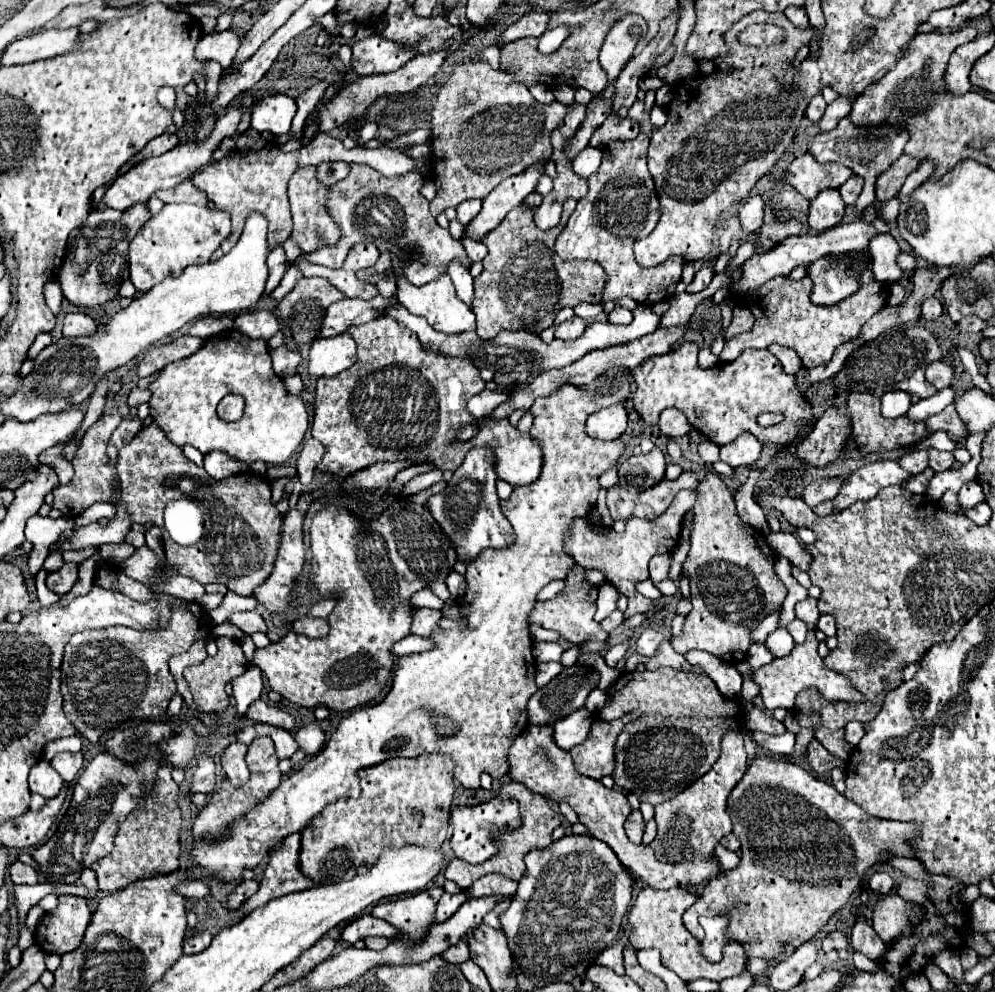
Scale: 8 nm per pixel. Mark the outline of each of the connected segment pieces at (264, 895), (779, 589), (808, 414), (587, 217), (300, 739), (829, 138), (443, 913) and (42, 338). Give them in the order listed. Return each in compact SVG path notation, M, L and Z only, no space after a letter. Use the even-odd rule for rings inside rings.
M290 834L288 838L284 838L282 846L270 856L258 892L250 900L246 900L246 904L240 908L240 914L248 914L274 898L314 886L314 882L300 872L298 854L300 854L300 834Z
M712 472L698 484L690 550L682 564L682 574L690 580L692 612L684 620L684 636L670 640L672 648L678 654L704 650L730 666L746 658L752 626L776 612L788 594L774 572L774 552L766 536L738 518L730 490Z
M682 342L672 352L652 356L638 364L638 368L624 370L632 376L638 392L632 394L632 402L640 418L654 426L664 408L676 408L684 412L690 426L700 434L718 436L708 438L718 446L730 444L742 432L750 432L762 446L790 444L804 428L814 422L814 412L796 384L796 376L786 374L778 358L768 350L746 350L734 362L718 362L714 368L700 368L698 348L694 342ZM762 412L782 412L784 422L772 428L760 428L756 416Z
M644 132L632 140L614 140L602 148L602 164L588 178L588 194L578 200L572 218L566 222L554 244L554 250L562 260L590 258L602 264L606 272L602 302L628 296L638 304L652 306L660 300L670 300L676 292L676 284L680 282L680 274L686 264L682 258L674 256L660 266L642 268L634 260L634 236L628 234L628 226L634 226L636 216L644 214L644 210L656 210L658 204L654 182L646 166L646 150L648 136Z
M306 724L296 732L296 742L306 752L306 756L314 756L324 744L324 732L318 724Z
M846 116L838 122L838 126L834 130L816 134L808 144L808 152L822 164L826 164L826 162L844 164L854 174L864 178L862 194L856 200L856 208L858 208L858 212L862 212L866 206L874 204L874 200L876 200L876 194L874 194L876 178L882 172L886 172L890 168L890 164L894 164L902 156L906 142L908 142L908 132L906 132L906 128L898 128L898 124L874 124L874 128L862 128Z
M460 891L457 894L444 892L444 894L442 894L442 898L440 898L440 902L438 902L434 922L436 922L436 924L440 924L440 922L444 922L446 918L450 918L450 916L456 912L456 908L459 908L466 900L467 897L463 891Z
M38 334L36 336L36 340L34 340L34 344L30 346L30 352L28 352L28 360L34 360L36 358L36 354L38 352L42 352L44 348L46 348L46 344L50 344L52 342L52 336L50 334Z

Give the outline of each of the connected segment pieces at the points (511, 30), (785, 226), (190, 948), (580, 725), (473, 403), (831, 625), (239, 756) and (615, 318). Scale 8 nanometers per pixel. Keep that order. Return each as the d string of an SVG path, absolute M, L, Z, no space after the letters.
M530 10L528 14L524 14L518 22L510 24L498 38L496 44L508 44L512 40L520 40L520 38L528 38L528 36L540 36L546 30L550 12L540 12L540 10Z
M766 208L766 216L764 216L764 226L762 230L756 234L758 236L758 252L766 252L770 250L774 244L778 244L780 240L784 240L786 236L796 236L800 234L802 224L796 220L788 220L788 222L778 222L772 216L772 210Z
M200 932L200 934L192 934L184 940L184 954L198 954L202 950L206 950L212 942L212 934L208 932Z
M580 708L578 712L566 716L566 720L558 720L558 724L554 724L554 742L566 752L570 752L570 748L586 740L590 724L592 724L592 714L586 708Z
M482 390L480 394L472 396L468 402L468 412L476 418L484 418L490 416L490 412L494 412L494 408L498 408L498 404L506 402L508 394L500 392L500 390Z
M822 614L820 620L818 620L818 630L822 630L826 636L834 636L834 634L836 634L836 622L834 622L834 616Z
M230 744L220 756L220 764L222 764L224 772L228 774L228 778L234 786L242 786L250 778L248 766L246 766L246 760L244 760L246 748L248 748L246 744Z
M616 306L614 310L608 312L608 320L612 324L628 324L628 322L632 322L632 312L624 306Z

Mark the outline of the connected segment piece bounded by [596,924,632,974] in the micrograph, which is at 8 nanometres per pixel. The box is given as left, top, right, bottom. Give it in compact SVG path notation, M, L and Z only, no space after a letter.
M627 924L624 928L623 935L614 945L606 948L598 958L596 962L602 964L602 966L608 966L612 968L616 974L624 974L624 964L622 964L622 952L629 940L629 936L632 934L632 926Z

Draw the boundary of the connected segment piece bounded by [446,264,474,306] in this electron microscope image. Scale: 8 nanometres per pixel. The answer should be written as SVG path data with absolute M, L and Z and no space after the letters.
M450 264L450 268L446 268L446 272L450 274L450 278L454 282L458 298L464 304L472 306L472 298L474 298L474 286L472 286L472 282L474 282L474 278L470 276L468 268L462 268L462 264Z

